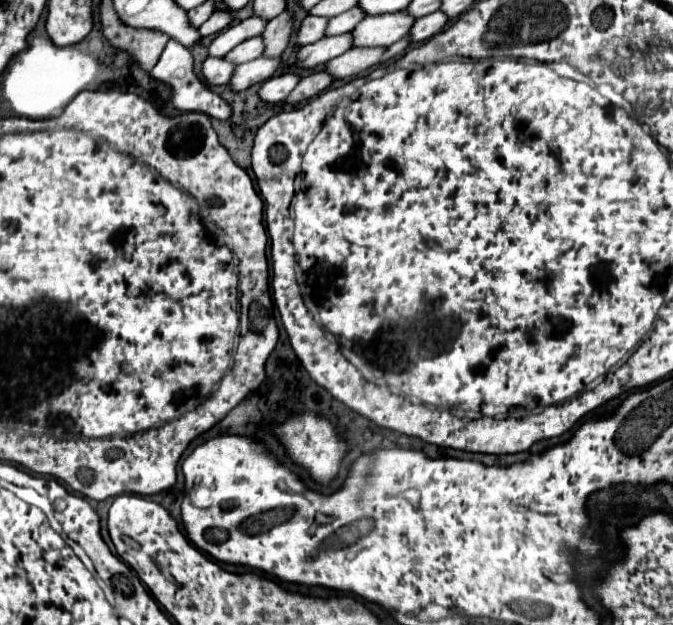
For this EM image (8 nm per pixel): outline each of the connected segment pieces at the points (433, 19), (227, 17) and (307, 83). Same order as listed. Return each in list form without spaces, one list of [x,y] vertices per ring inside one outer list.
[[[433,12],[433,14],[427,14],[427,16],[423,16],[423,18],[417,18],[417,22],[413,22],[411,30],[407,32],[409,42],[411,42],[411,44],[425,42],[425,40],[431,38],[433,34],[437,34],[445,24],[447,24],[447,16],[441,14],[441,12]]]
[[[223,10],[223,12],[213,12],[211,18],[207,22],[203,22],[203,26],[199,26],[199,34],[201,36],[211,36],[211,34],[217,34],[221,30],[225,30],[231,22],[231,12]]]
[[[323,70],[319,72],[311,72],[307,76],[303,76],[299,80],[299,84],[295,86],[295,90],[291,90],[291,94],[287,96],[287,104],[297,104],[297,102],[305,102],[313,96],[319,96],[327,86],[331,86],[331,76]]]

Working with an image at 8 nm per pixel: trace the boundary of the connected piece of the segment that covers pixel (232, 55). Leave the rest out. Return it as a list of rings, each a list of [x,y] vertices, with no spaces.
[[[259,36],[245,40],[243,44],[235,46],[235,50],[231,50],[229,54],[225,54],[225,60],[235,62],[235,64],[243,64],[249,60],[255,60],[263,54],[263,40]]]

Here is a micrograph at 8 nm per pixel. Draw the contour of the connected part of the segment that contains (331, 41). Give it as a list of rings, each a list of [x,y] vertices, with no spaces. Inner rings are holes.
[[[341,34],[341,36],[331,36],[331,38],[321,38],[315,44],[307,44],[299,48],[297,52],[297,68],[315,68],[325,64],[327,60],[337,58],[339,54],[347,52],[351,48],[351,34]]]

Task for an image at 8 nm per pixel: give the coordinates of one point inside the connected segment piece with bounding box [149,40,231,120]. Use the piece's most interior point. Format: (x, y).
(175, 67)

